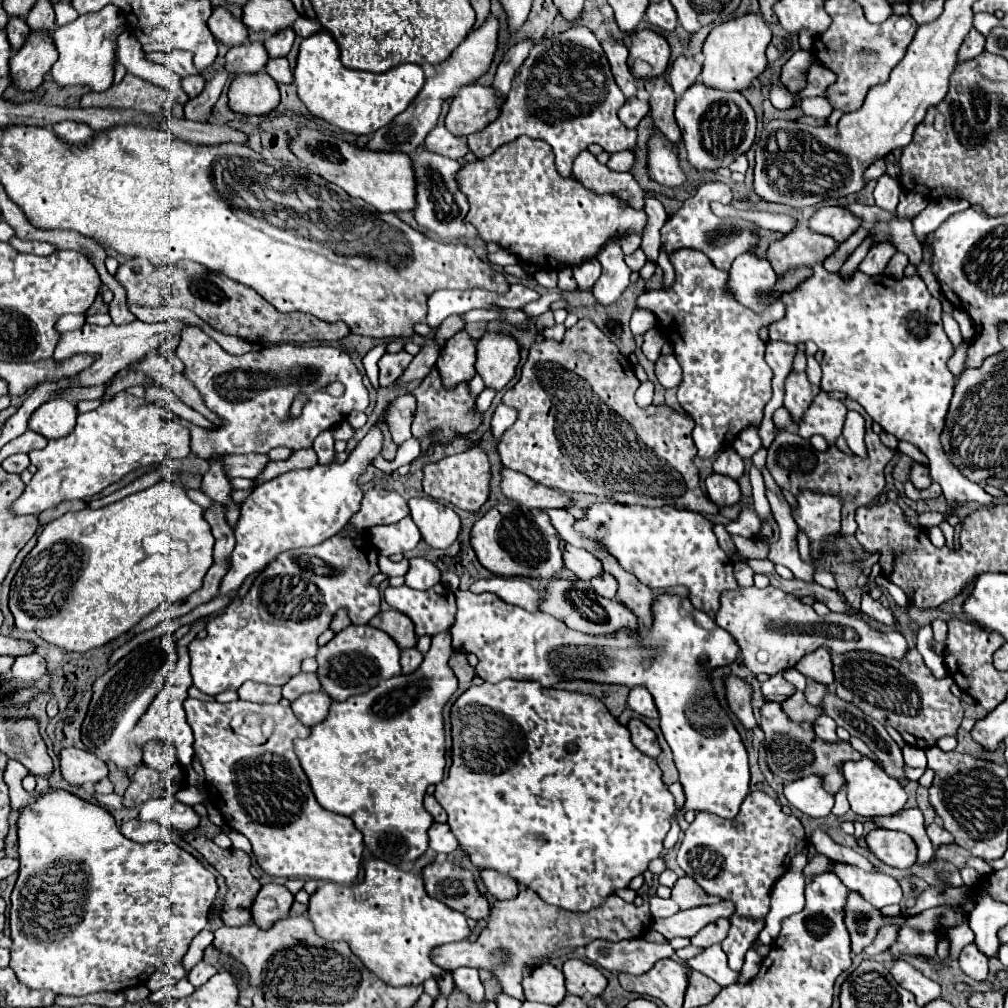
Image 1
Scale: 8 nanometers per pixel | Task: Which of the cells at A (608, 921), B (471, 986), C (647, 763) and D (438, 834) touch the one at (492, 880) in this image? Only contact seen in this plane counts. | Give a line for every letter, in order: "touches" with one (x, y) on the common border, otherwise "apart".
A: touches (509, 899)
B: apart
C: touches (503, 874)
D: apart

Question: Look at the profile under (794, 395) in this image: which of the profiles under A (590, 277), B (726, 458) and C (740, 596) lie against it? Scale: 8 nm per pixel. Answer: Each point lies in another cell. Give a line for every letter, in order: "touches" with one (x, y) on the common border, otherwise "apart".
A: apart
B: apart
C: apart

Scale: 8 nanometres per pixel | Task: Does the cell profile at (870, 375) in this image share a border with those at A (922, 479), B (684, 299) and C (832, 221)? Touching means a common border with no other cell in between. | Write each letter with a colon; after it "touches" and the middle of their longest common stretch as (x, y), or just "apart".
A: touches (929, 471)
B: touches (782, 316)
C: touches (822, 234)

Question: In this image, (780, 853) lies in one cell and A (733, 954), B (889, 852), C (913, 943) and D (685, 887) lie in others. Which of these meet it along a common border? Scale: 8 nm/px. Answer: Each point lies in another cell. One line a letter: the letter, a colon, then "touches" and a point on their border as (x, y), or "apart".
A: touches (749, 917)
B: apart
C: apart
D: touches (702, 888)

